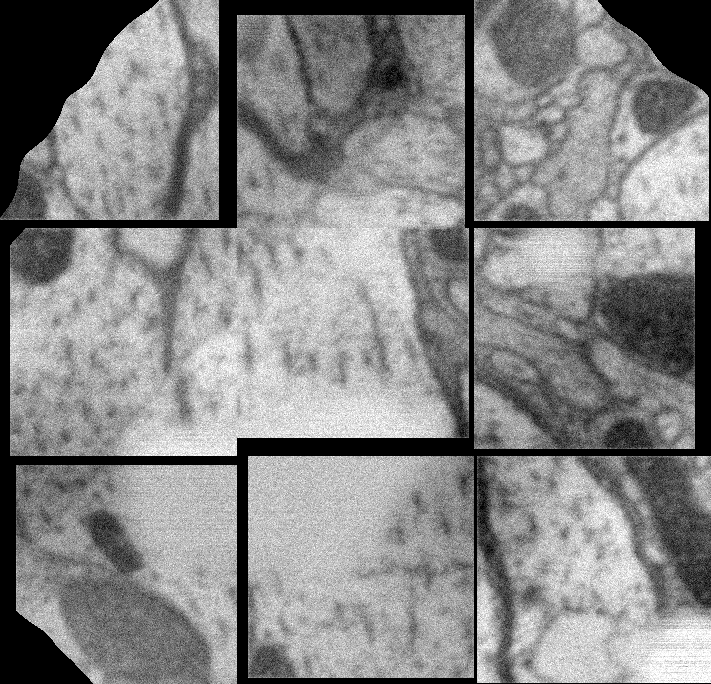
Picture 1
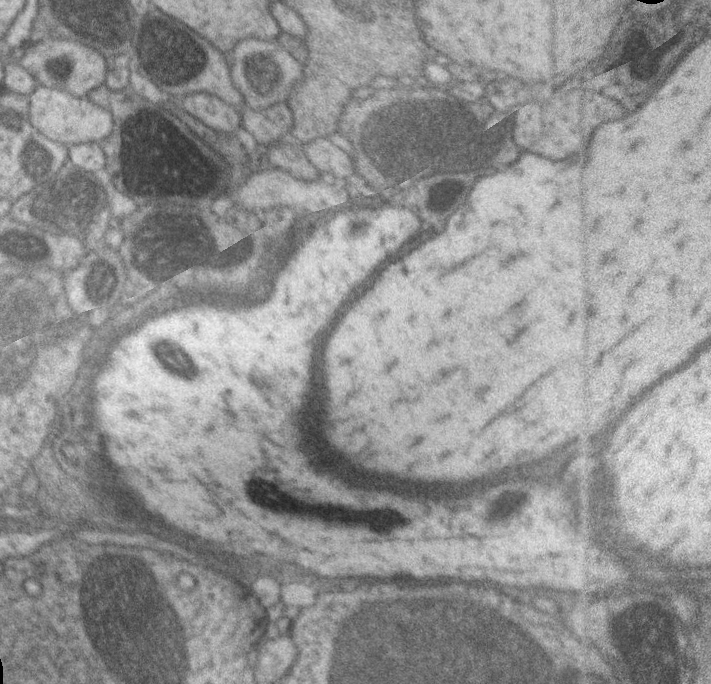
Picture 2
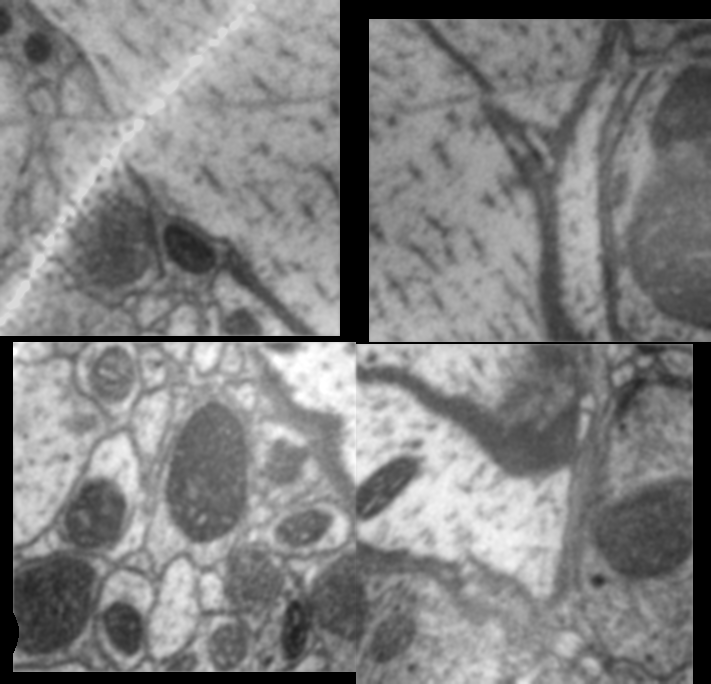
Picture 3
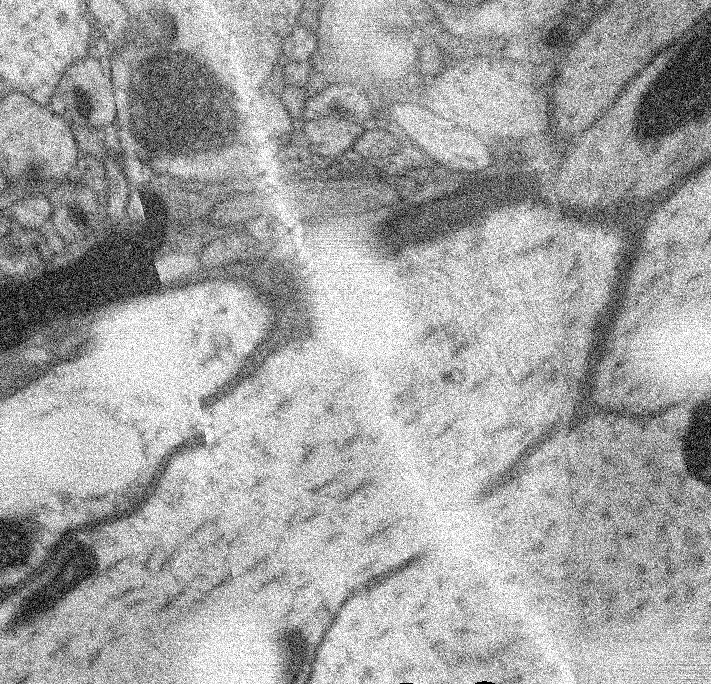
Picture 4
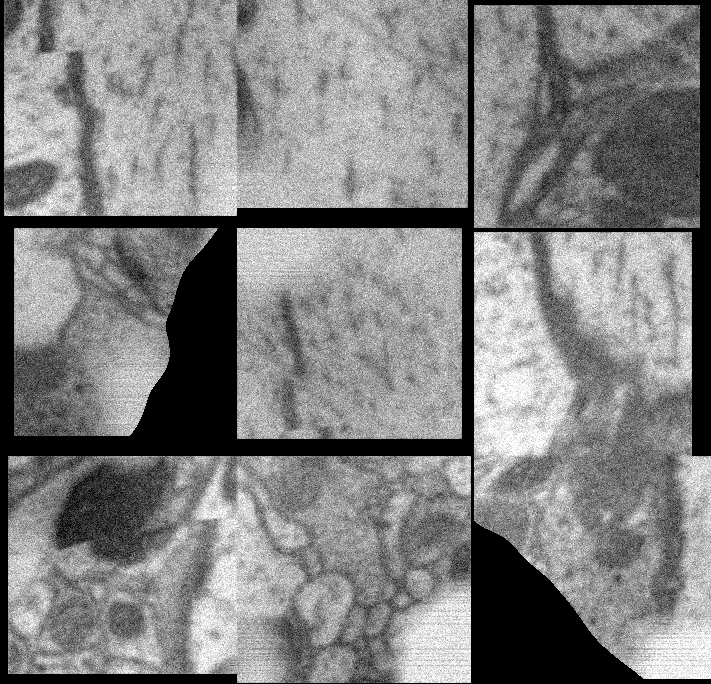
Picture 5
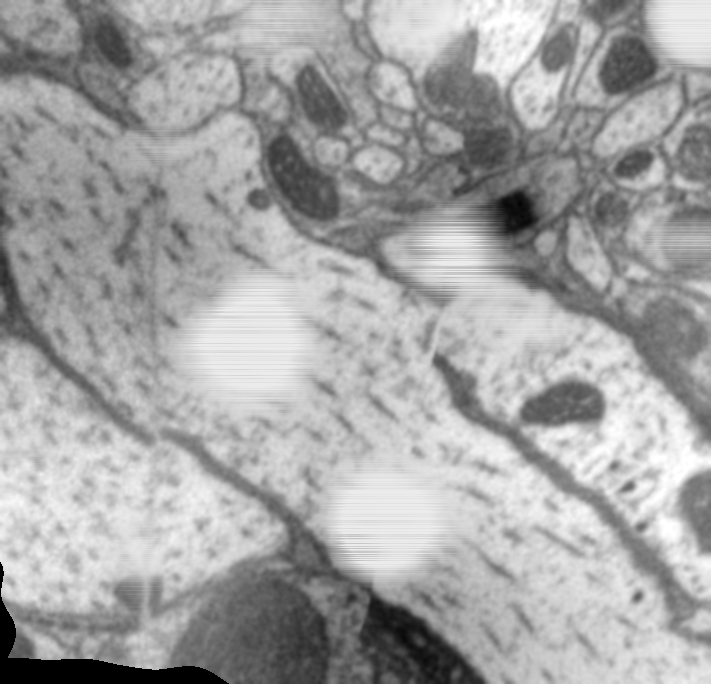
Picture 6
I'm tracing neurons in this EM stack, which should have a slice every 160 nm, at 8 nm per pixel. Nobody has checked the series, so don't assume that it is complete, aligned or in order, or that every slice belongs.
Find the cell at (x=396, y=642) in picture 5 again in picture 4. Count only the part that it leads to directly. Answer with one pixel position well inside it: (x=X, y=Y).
(x=329, y=135)

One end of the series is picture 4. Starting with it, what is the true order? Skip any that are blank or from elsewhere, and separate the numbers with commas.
4, 1, 6, 5, 3, 2

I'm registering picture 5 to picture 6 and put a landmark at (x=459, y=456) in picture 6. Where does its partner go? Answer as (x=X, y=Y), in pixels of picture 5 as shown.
(x=118, y=153)

